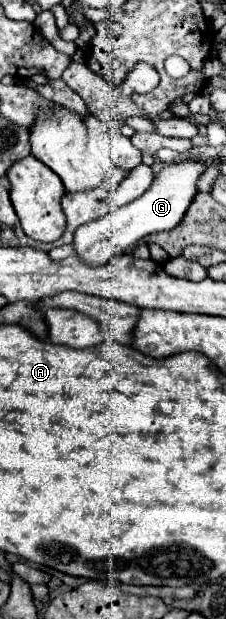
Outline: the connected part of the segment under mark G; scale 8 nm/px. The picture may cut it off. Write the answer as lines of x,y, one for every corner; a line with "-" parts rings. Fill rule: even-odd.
193,158
179,164
165,166
155,176
151,188
143,196
77,228
73,238
73,248
77,258
81,258
89,266
101,266
101,264
107,264
113,256
123,254
129,246
135,246
143,236
177,226
187,206
191,204
193,196
197,194
195,184
197,184
197,178
203,174
203,170
205,170
205,164

